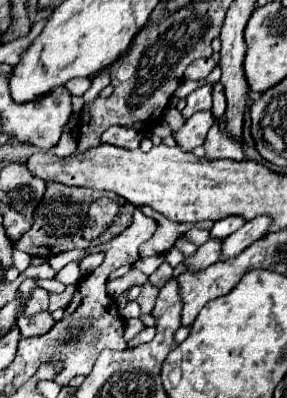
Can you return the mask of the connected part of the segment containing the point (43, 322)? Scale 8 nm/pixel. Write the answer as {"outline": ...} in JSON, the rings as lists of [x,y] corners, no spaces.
{"outline":[[[47,311],[31,315],[31,317],[21,315],[17,319],[17,327],[21,331],[21,337],[39,337],[39,335],[45,335],[53,327],[53,317]]]}

